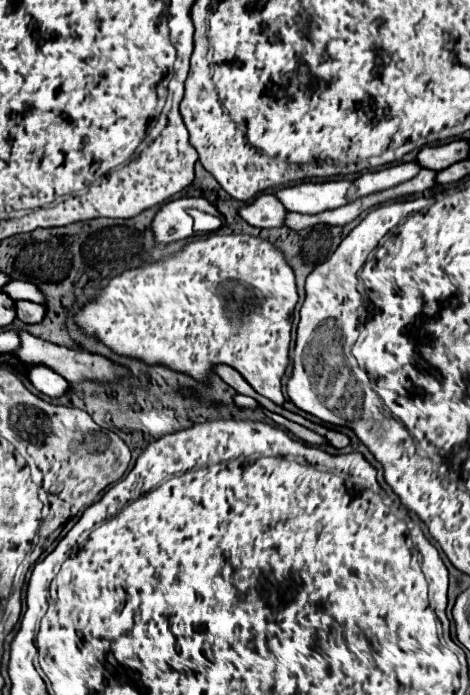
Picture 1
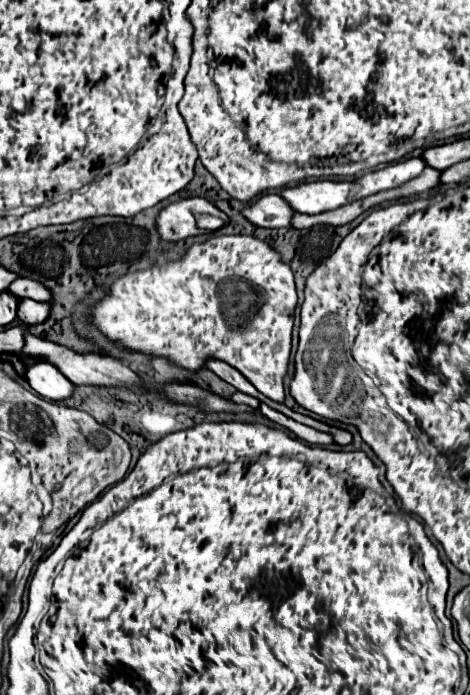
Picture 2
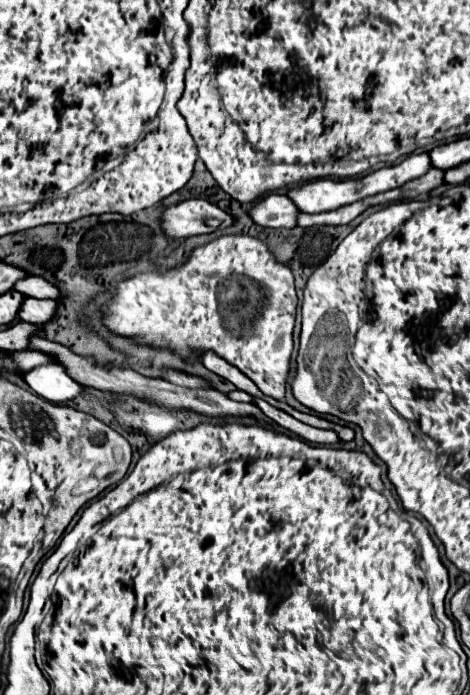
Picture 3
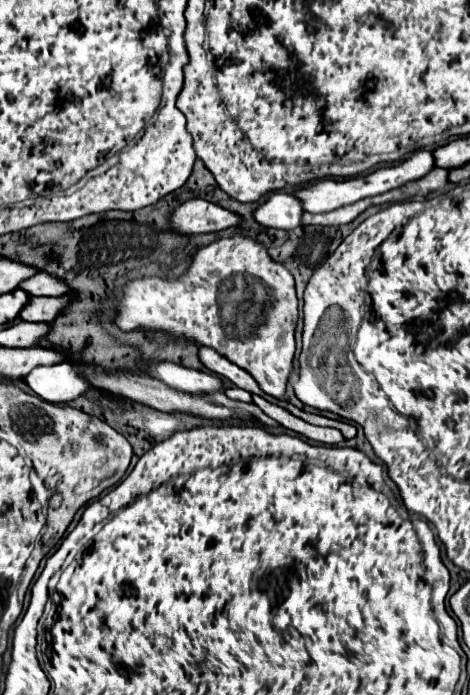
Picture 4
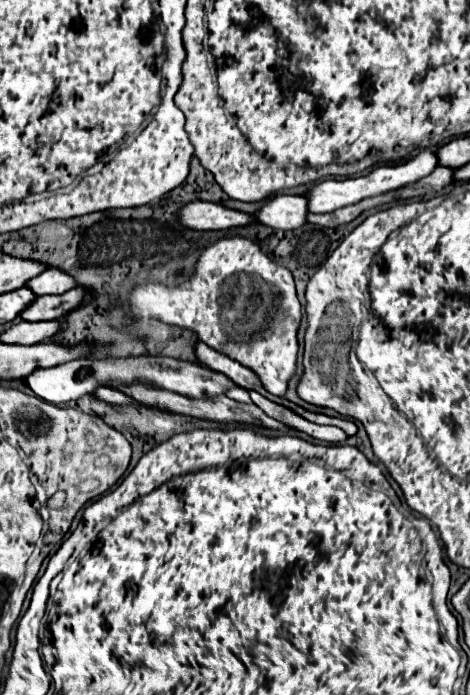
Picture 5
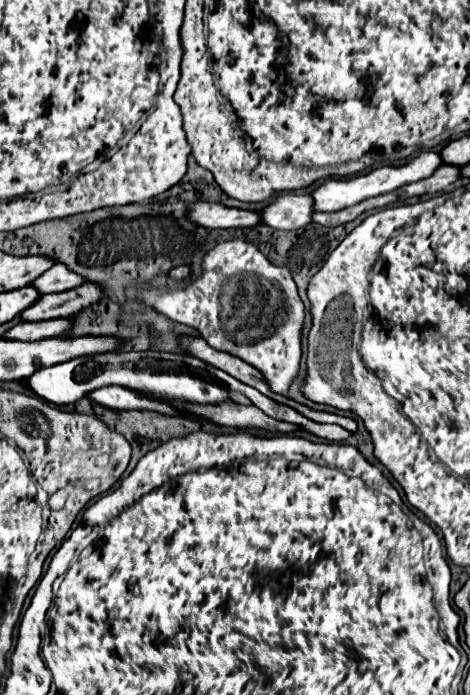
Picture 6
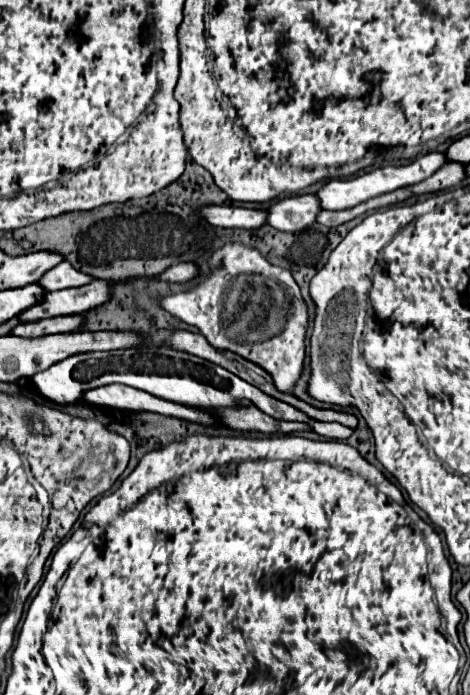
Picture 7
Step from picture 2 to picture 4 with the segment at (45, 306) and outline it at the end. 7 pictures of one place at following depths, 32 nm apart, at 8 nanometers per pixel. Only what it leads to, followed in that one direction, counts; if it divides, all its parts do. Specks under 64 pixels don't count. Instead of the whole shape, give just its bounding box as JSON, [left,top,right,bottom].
[22,292,76,322]

